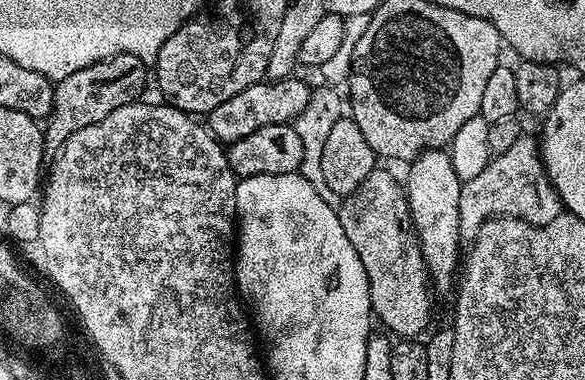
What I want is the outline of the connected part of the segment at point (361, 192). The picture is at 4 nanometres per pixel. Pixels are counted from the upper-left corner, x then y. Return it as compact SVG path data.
M374 168L350 196L339 202L338 212L346 239L350 239L354 251L358 251L358 259L362 259L362 267L366 267L373 318L397 338L419 338L432 317L434 293L427 276L408 277L412 257L414 261L414 237L410 232L405 186L396 182L390 170Z

